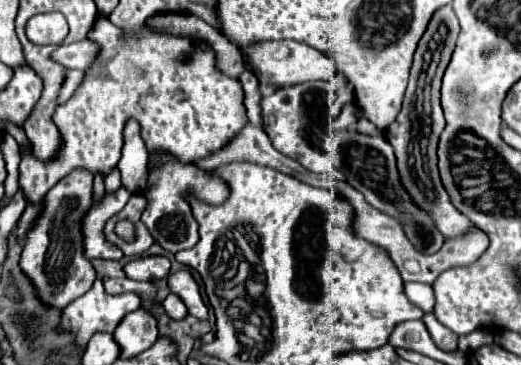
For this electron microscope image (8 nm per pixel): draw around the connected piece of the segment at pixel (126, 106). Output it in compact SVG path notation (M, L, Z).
M106 16L98 18L88 38L98 42L102 52L86 72L76 94L56 110L56 126L64 136L62 154L54 162L44 164L32 152L22 156L20 186L28 204L38 202L60 178L78 166L88 168L92 174L108 174L120 160L122 130L128 118L140 122L146 148L172 152L184 164L222 148L244 126L246 108L242 104L242 86L238 80L218 74L214 54L210 54L208 46L196 44L190 38L150 34L150 30L144 30L138 38L122 38L122 30Z

